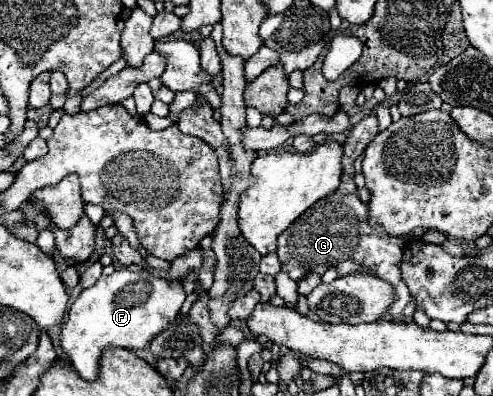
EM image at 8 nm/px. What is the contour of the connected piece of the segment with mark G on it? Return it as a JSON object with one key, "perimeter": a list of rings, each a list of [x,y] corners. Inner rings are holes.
{"perimeter":[[[375,112],[365,116],[357,126],[353,126],[347,132],[347,142],[343,144],[343,178],[341,186],[333,196],[323,198],[319,204],[313,204],[309,210],[299,216],[293,226],[289,226],[277,242],[277,254],[283,266],[283,272],[289,274],[291,280],[299,282],[307,274],[319,274],[323,276],[327,268],[337,268],[337,272],[343,276],[347,272],[361,272],[361,274],[375,274],[395,286],[397,300],[395,306],[389,310],[393,320],[405,322],[401,318],[403,308],[407,306],[411,294],[407,284],[401,280],[401,258],[403,258],[403,240],[389,236],[383,226],[371,226],[369,224],[369,208],[359,200],[357,186],[353,182],[355,170],[353,160],[365,152],[369,142],[379,134],[379,124]],[[347,264],[351,264],[351,270],[347,270]]]}

